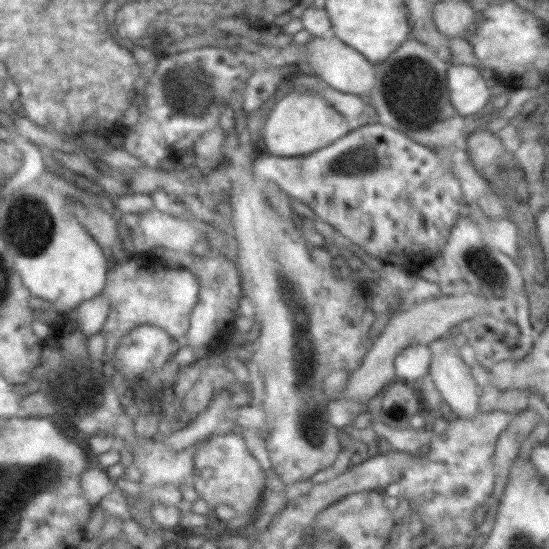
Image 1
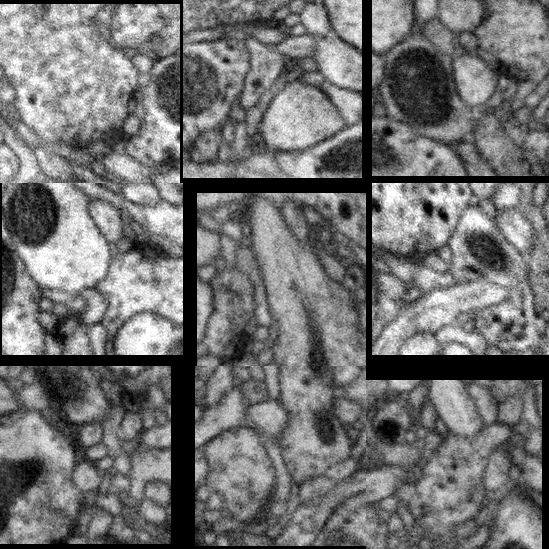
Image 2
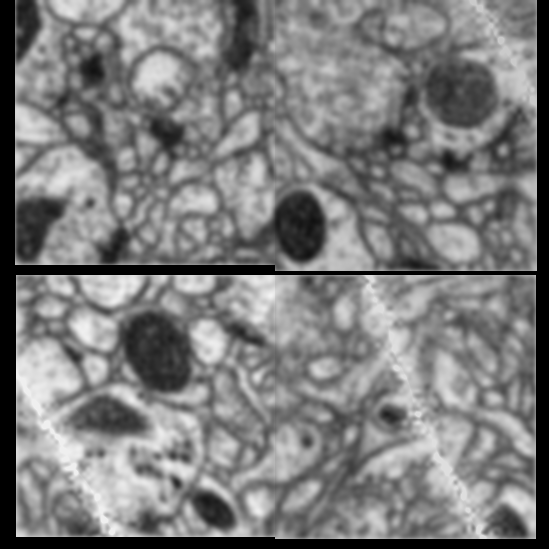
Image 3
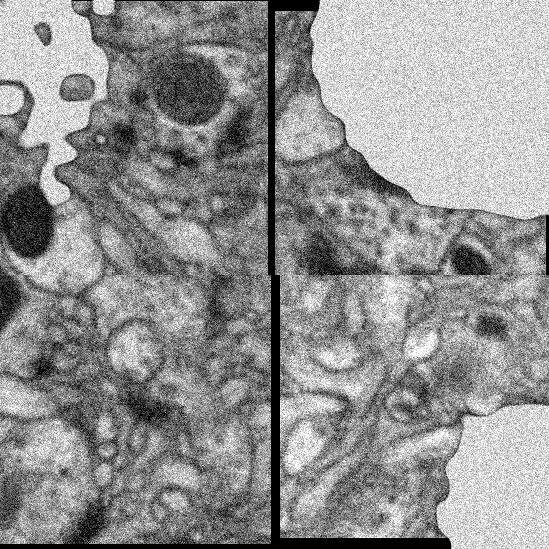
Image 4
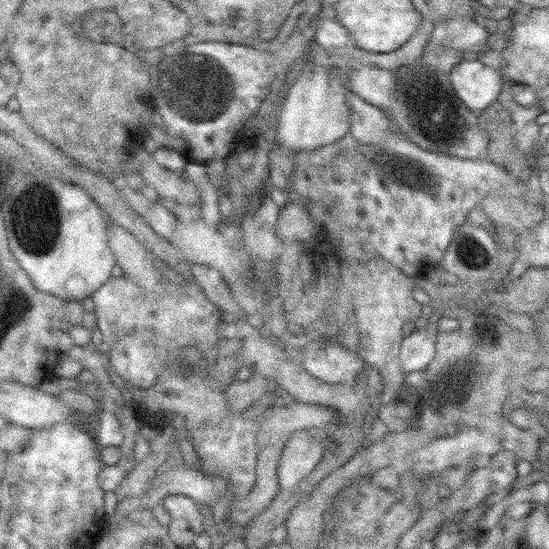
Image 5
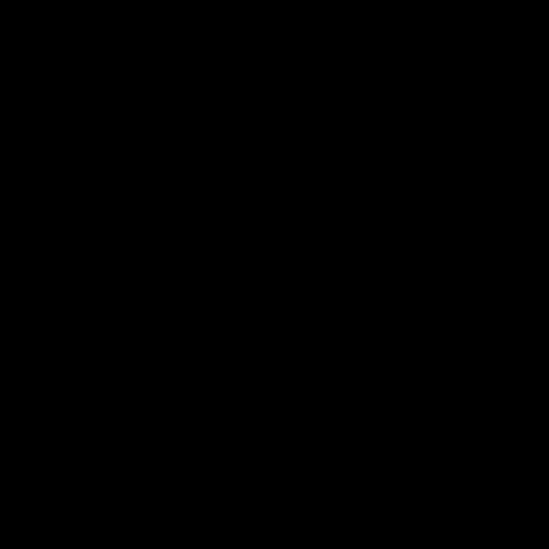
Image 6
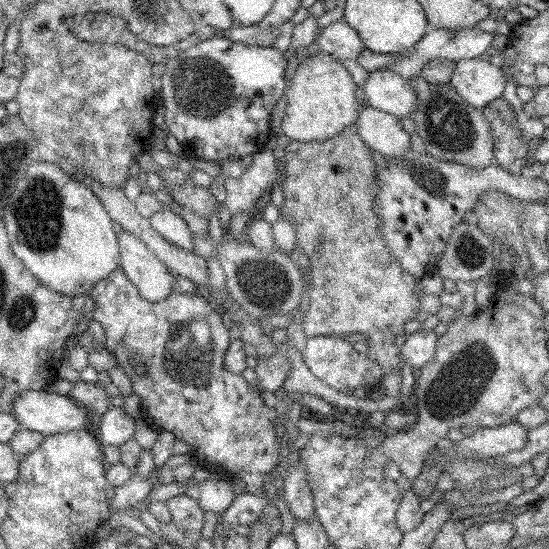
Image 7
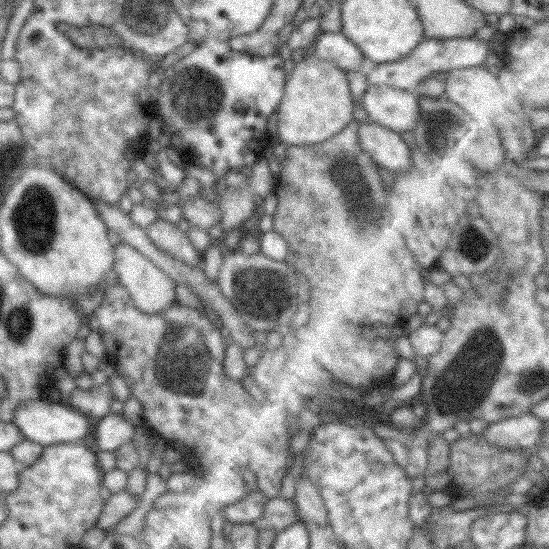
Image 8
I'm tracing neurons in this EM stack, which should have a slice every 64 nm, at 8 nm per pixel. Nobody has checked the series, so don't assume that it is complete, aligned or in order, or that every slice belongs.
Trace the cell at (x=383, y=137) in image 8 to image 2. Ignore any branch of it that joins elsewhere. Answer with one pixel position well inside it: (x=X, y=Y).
(x=350, y=104)

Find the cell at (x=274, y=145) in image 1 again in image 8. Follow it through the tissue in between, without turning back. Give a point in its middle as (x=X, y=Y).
(x=316, y=105)

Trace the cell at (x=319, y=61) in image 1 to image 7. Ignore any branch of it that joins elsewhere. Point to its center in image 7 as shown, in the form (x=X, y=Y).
(x=385, y=91)

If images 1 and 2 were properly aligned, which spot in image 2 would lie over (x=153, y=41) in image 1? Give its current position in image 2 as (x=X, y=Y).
(x=149, y=44)

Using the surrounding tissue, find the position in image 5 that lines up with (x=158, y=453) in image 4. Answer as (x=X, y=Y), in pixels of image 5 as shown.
(x=162, y=459)

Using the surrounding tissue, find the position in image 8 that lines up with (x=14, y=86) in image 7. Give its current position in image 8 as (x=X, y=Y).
(x=7, y=94)

